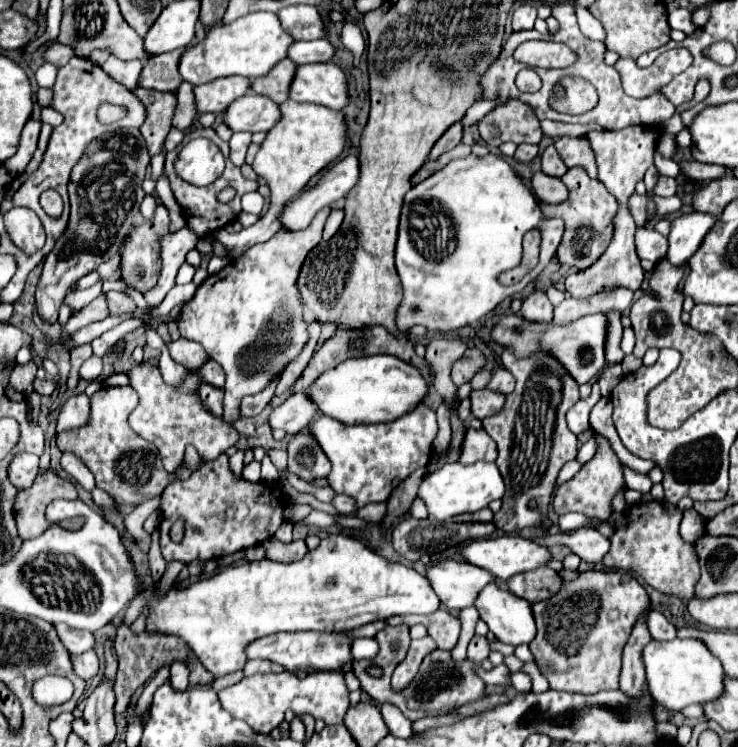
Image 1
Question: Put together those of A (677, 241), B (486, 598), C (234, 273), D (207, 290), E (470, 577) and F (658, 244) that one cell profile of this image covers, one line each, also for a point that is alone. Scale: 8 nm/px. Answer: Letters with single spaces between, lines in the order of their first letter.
A
B
C D
E
F

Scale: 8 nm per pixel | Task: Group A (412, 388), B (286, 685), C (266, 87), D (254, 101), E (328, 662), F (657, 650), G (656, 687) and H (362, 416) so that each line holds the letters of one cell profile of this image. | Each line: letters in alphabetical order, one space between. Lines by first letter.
A H
B
C
D
E
F G

